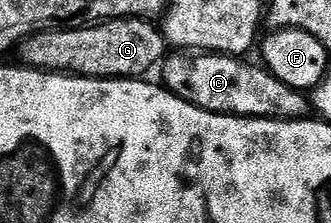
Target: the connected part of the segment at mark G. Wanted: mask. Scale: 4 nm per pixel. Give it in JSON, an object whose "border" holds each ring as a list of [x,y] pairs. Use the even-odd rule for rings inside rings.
{"border":[[[113,18],[96,26],[75,30],[41,30],[16,48],[17,61],[32,70],[72,74],[80,78],[141,79],[167,57],[166,37],[153,21],[144,18]]]}

